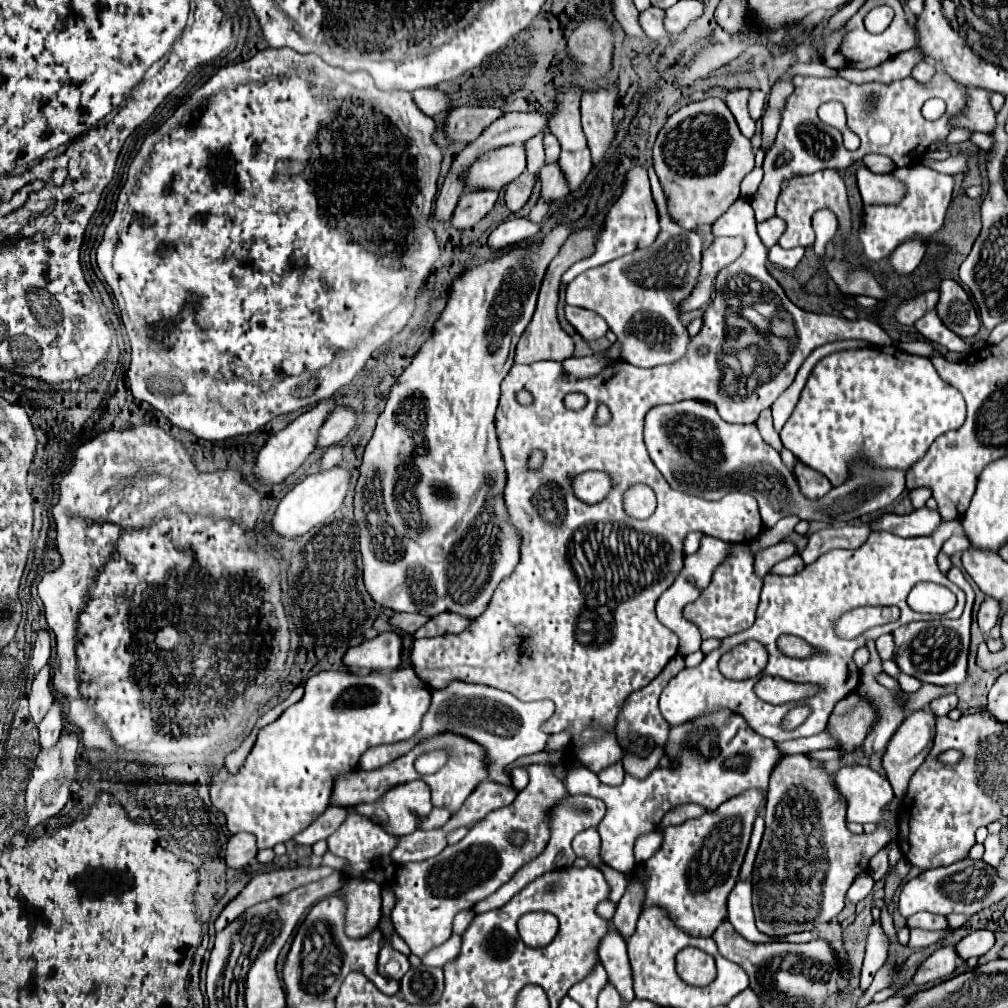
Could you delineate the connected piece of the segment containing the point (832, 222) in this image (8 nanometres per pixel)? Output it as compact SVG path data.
M828 209L818 210L812 217L812 226L816 235L814 250L820 258L824 258L826 243L834 238L838 228L837 217Z

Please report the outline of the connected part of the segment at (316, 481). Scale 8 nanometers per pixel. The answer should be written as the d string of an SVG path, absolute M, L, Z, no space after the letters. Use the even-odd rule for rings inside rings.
M340 466L330 468L330 470L320 470L312 476L306 476L280 500L274 520L272 520L274 532L278 532L284 538L296 538L300 534L306 534L314 526L322 524L324 520L328 520L336 510L340 510L340 506L348 494L350 480L352 480L352 470L340 468Z

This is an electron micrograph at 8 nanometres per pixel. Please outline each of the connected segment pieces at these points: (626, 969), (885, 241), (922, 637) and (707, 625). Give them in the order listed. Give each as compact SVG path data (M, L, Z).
M610 924L610 930L606 936L600 940L598 956L608 972L608 980L616 986L620 992L622 1000L628 1004L634 1000L634 990L632 990L632 970L626 954L626 940L622 934Z
M912 164L904 168L896 168L892 172L906 186L906 194L896 204L872 204L864 208L864 226L860 228L860 246L862 246L862 262L880 262L888 258L890 252L896 250L902 242L908 240L926 240L936 234L944 226L946 210L952 202L954 176L940 174L924 164Z
M952 566L948 578L966 592L966 608L958 620L934 620L934 622L910 622L900 626L892 636L896 640L896 664L904 674L914 676L928 684L938 686L958 686L968 678L968 648L970 648L970 624L972 624L972 604L974 590L964 578L964 574Z
M734 544L732 556L728 556L728 560L720 564L720 568L714 572L712 586L708 586L702 592L700 600L688 604L688 608L684 610L684 616L688 616L688 620L696 622L696 626L700 628L704 640L706 638L722 640L740 630L748 630L754 624L763 579L756 576L752 564L754 558L750 554L748 544Z

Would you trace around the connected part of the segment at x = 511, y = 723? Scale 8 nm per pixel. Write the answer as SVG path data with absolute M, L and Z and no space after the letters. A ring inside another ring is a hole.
M452 682L444 690L432 690L432 708L428 716L424 716L424 732L416 736L416 740L408 740L404 744L388 744L388 746L376 746L364 752L360 758L360 768L372 770L388 764L396 756L402 756L422 740L422 736L432 736L440 732L454 732L468 736L482 744L488 752L490 758L490 778L500 784L510 784L508 774L504 774L504 768L510 766L514 760L526 754L536 754L546 750L548 736L542 732L542 724L554 714L554 704L552 700L542 700L542 702L522 702L516 696L496 690L490 686L480 686L480 684L464 684L464 682Z

